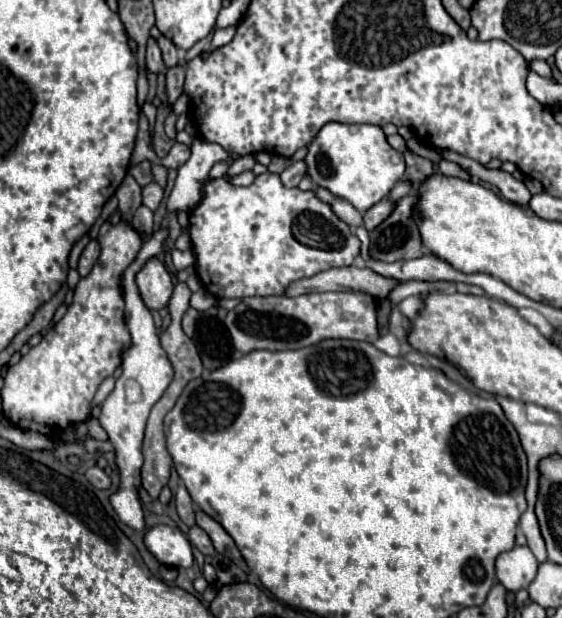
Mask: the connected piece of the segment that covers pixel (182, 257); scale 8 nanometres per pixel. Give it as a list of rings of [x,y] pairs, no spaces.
[[[173,250],[173,264],[175,264],[177,270],[183,270],[183,268],[191,266],[193,262],[195,262],[195,256],[193,256],[191,250],[185,250],[185,252],[181,252],[181,250]]]

